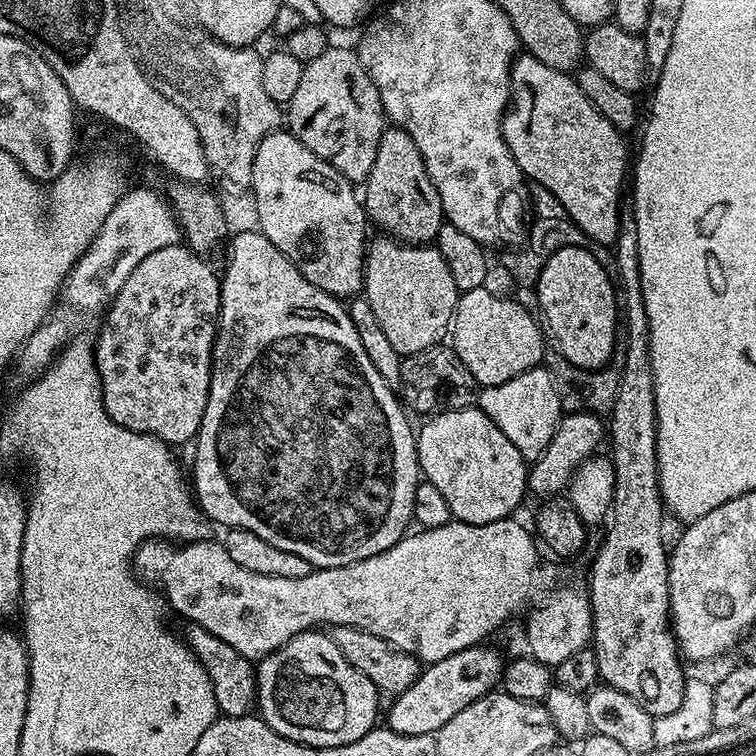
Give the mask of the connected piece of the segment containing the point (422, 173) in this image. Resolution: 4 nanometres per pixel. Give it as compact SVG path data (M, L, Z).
M395 126L385 127L378 142L374 166L370 166L370 174L362 184L362 203L367 219L375 227L377 224L381 233L394 236L406 244L431 245L436 239L440 225L445 223L442 198L438 198L438 190L434 190L434 182L430 182L430 174L426 174L426 162L422 162L422 153L418 151L418 145L406 130Z

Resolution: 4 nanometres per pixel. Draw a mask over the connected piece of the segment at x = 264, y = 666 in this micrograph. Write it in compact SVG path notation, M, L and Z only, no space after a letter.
M309 630L290 638L290 642L259 661L255 669L258 715L268 723L270 730L282 734L282 738L308 744L311 748L333 748L358 742L358 738L377 727L376 715L380 712L381 693L377 692L374 682L362 674L362 670L354 670L354 666L346 662L342 650L334 646L327 631Z

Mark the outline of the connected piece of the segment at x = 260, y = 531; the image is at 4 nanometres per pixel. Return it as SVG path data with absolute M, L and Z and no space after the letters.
M253 230L253 232L240 232L231 237L228 252L228 269L222 272L220 281L220 322L216 325L216 341L212 347L212 377L210 378L210 394L206 402L206 414L202 418L202 426L197 432L194 441L194 451L196 453L196 463L191 465L190 480L194 485L194 499L200 505L201 512L209 521L224 524L225 529L241 528L242 530L250 530L254 534L258 534L258 538L266 538L266 542L270 542L273 546L278 546L278 550L290 550L290 554L298 554L298 558L306 558L306 562L312 564L313 569L317 568L341 568L347 564L354 562L362 562L371 556L382 554L390 546L394 546L409 531L408 524L413 523L412 511L414 510L414 494L416 493L416 485L421 483L422 473L420 470L420 459L416 457L416 438L417 433L414 428L408 425L408 420L404 417L404 412L400 409L400 404L396 401L397 393L389 388L388 383L382 378L382 374L378 374L378 370L374 370L374 366L370 363L370 358L366 358L366 350L362 350L362 342L358 342L358 330L354 330L354 322L348 317L345 305L341 303L337 297L327 296L322 290L318 290L300 271L298 271L287 258L279 252L274 246L274 242L270 242L264 237L263 232Z

